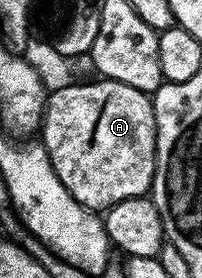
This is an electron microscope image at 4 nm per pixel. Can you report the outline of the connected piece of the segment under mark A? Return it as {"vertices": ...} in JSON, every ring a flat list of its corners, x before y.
{"vertices":[[107,79,95,80,85,85,73,83,47,94,42,144,68,196,78,199,78,203,90,211,107,211,122,203,122,199,143,197,151,190,156,166,156,116,152,97,138,91,138,87,126,87,126,83]]}

